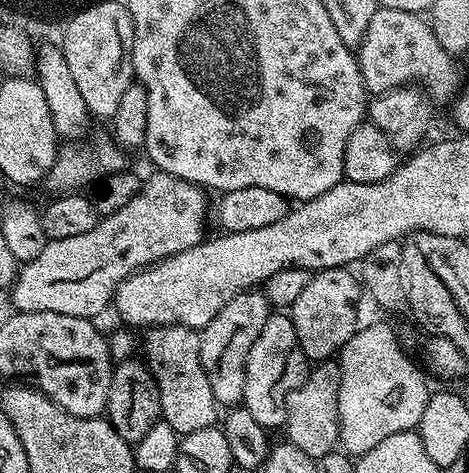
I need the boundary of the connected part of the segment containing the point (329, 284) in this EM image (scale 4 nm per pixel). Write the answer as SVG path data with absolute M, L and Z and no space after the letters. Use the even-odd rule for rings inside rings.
M351 269L318 270L298 300L294 300L290 308L294 332L302 352L313 363L335 359L341 348L355 336L361 321L356 311L360 306L360 294L362 298L362 283Z

